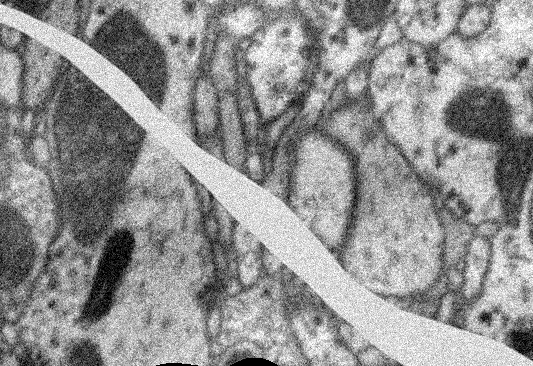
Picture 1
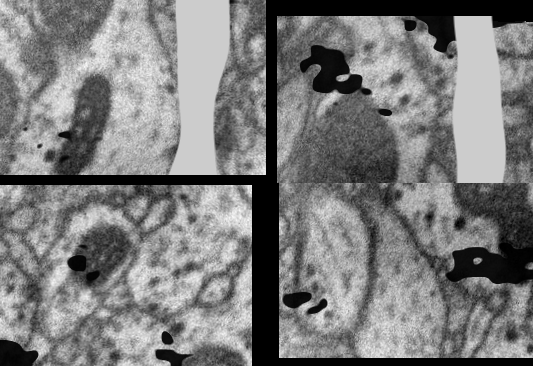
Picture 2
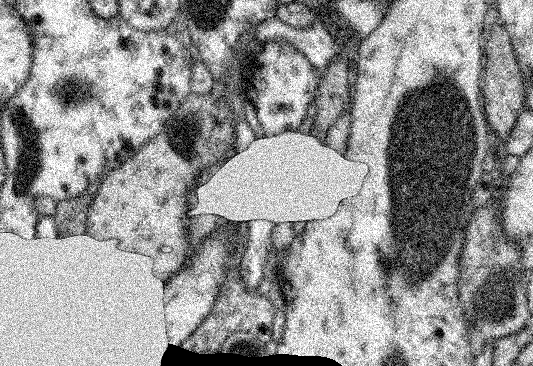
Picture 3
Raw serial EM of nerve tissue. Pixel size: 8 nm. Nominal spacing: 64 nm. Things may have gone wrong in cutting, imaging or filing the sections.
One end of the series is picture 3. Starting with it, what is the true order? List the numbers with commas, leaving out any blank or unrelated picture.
3, 1, 2

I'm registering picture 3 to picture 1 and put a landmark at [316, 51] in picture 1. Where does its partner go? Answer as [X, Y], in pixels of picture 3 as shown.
[248, 63]

